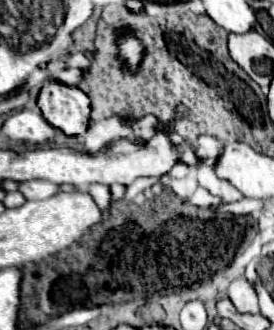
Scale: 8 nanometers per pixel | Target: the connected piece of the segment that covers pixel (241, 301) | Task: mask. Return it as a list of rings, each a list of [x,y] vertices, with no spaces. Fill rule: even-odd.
[[[240,278],[230,284],[228,298],[232,298],[232,304],[238,312],[258,312],[258,300],[254,300],[254,290],[246,278]]]

